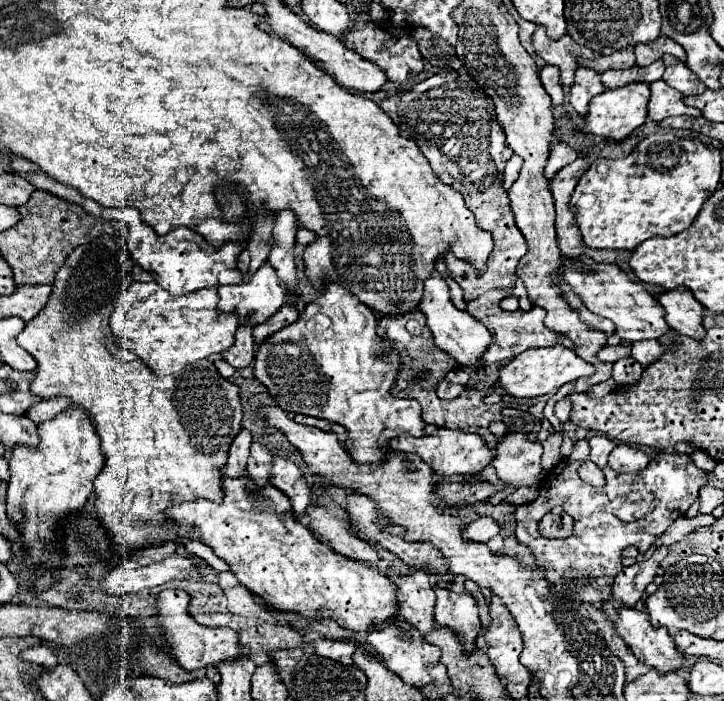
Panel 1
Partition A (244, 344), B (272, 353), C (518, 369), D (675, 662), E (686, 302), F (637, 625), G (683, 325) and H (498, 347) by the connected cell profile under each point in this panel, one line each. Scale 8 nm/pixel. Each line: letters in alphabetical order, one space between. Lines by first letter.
A
B
C
D F
E G
H

